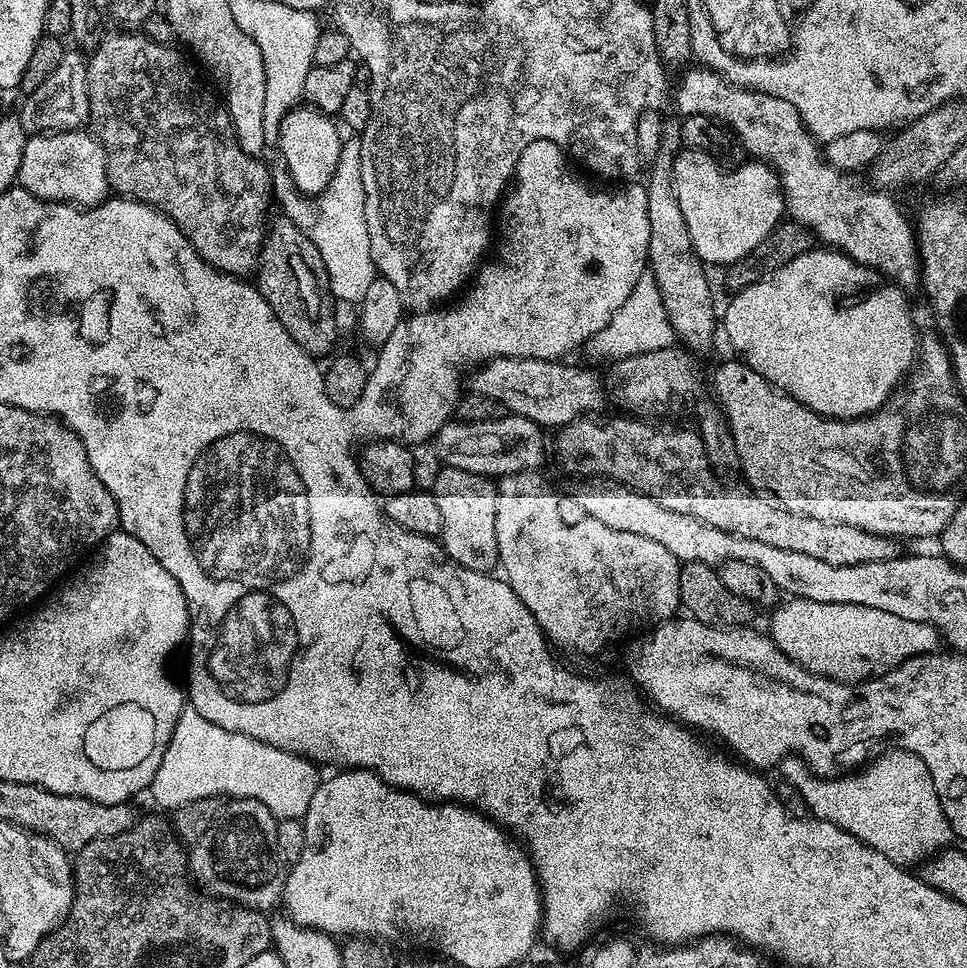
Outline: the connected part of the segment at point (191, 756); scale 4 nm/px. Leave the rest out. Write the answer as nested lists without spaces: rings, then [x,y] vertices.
[[[188,706],[174,726],[174,734],[166,746],[166,754],[162,754],[162,762],[152,779],[150,795],[156,799],[158,807],[169,810],[211,796],[257,799],[269,808],[278,821],[284,819],[303,821],[304,815],[310,810],[310,798],[314,798],[314,790],[318,790],[322,779],[322,773],[319,771],[321,772],[321,769],[313,761],[303,756],[278,750],[278,746],[258,742],[246,734],[222,730],[222,726],[214,726],[214,722],[206,722],[206,718],[198,714],[198,710]]]

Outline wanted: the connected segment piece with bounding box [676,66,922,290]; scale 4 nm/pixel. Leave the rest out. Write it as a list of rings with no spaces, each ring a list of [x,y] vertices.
[[[703,66],[689,67],[680,80],[680,89],[676,92],[676,104],[684,116],[711,116],[727,126],[738,140],[744,143],[749,157],[770,164],[780,177],[784,188],[786,212],[793,221],[809,229],[821,245],[837,252],[844,252],[850,259],[857,260],[866,268],[873,268],[885,278],[897,283],[905,290],[919,285],[922,280],[922,261],[916,243],[913,225],[900,213],[900,208],[891,200],[889,193],[864,184],[856,174],[840,172],[833,164],[824,159],[824,153],[817,137],[809,132],[802,122],[800,112],[786,102],[786,98],[774,98],[765,92],[757,92],[751,87],[729,84],[723,76]]]

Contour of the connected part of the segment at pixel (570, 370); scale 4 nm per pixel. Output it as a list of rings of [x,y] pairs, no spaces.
[[[495,356],[475,369],[471,391],[494,399],[511,415],[530,418],[545,429],[554,430],[579,417],[599,413],[604,404],[600,380],[584,368],[560,360],[535,360]]]

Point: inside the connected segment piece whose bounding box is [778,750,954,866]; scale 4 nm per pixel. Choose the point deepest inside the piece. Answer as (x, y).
(890, 803)

